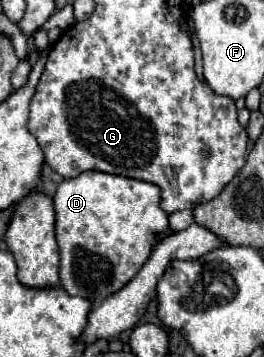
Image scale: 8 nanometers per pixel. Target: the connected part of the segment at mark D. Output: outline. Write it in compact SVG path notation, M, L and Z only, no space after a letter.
M84 171L74 179L64 179L56 189L54 209L56 241L60 247L60 283L68 295L80 295L92 305L120 291L142 269L160 233L168 227L168 215L160 209L158 185L102 171Z

